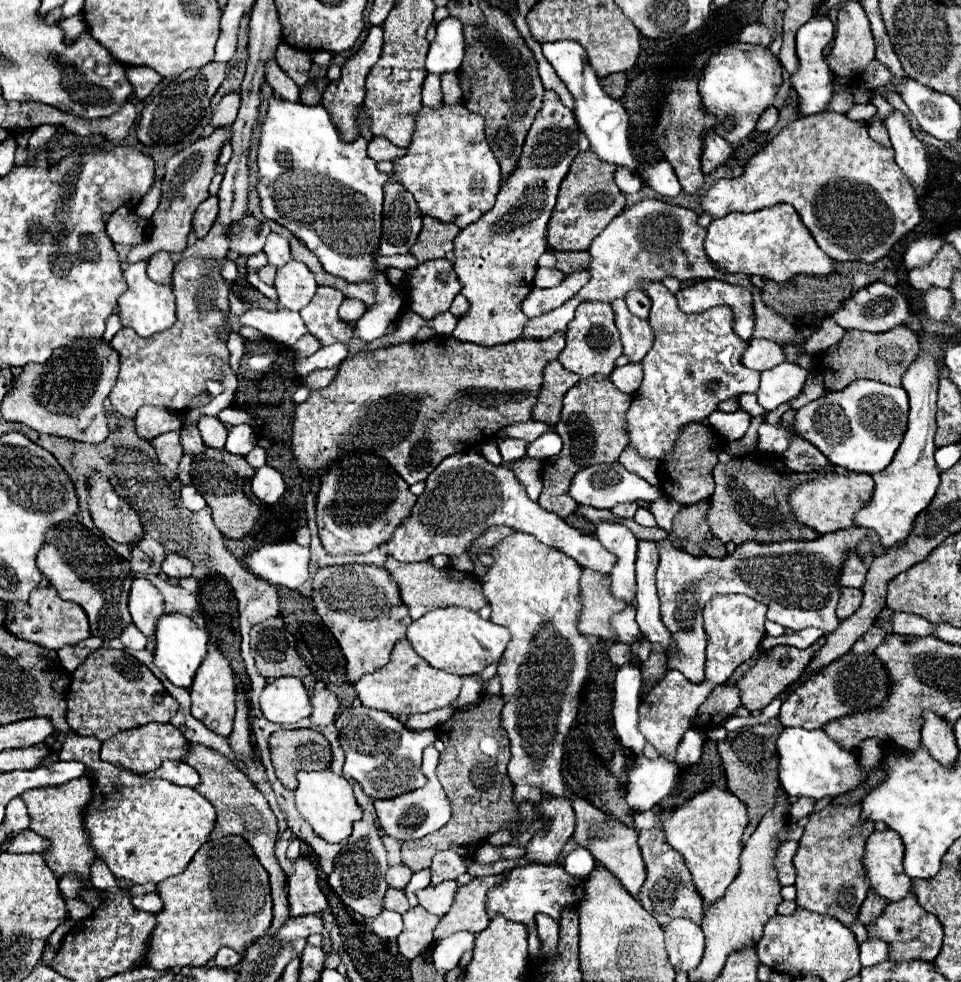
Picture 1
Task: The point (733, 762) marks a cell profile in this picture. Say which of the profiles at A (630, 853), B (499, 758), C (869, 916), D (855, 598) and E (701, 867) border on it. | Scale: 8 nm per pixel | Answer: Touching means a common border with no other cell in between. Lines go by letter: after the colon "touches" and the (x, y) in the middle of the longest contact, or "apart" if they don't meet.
A: apart
B: apart
C: apart
D: apart
E: touches (747, 811)

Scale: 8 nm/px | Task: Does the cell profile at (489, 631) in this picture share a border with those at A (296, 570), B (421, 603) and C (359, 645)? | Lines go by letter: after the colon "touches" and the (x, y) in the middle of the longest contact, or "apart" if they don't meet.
A: apart
B: touches (446, 607)
C: touches (407, 628)

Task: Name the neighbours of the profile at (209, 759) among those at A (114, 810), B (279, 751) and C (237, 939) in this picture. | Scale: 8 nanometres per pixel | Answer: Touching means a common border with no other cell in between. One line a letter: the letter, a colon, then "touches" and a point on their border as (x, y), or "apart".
A: touches (213, 807)
B: apart
C: touches (259, 863)

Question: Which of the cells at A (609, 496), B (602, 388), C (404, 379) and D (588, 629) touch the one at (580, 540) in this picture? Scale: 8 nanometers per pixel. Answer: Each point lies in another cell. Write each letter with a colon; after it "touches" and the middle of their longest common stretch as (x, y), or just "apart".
A: apart
B: touches (549, 511)
C: touches (446, 457)
D: touches (596, 571)

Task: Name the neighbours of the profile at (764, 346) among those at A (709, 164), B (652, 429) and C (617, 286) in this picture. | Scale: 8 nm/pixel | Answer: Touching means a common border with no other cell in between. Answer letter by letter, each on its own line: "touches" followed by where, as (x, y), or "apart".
A: apart
B: touches (745, 365)
C: touches (767, 339)

